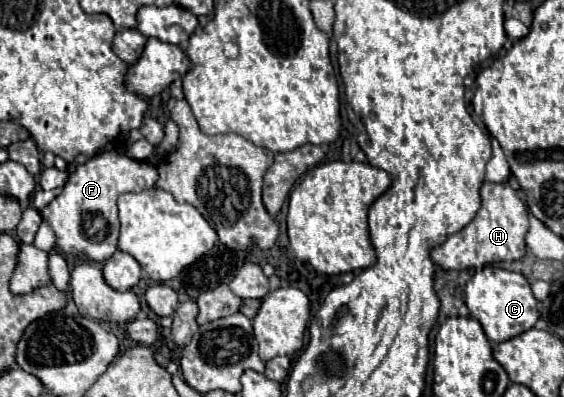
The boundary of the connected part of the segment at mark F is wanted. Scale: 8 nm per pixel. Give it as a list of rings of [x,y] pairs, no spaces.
[[[106,152],[106,154],[96,154],[90,158],[86,164],[80,164],[76,172],[68,178],[62,194],[58,194],[40,214],[46,218],[56,232],[58,238],[58,248],[68,252],[68,254],[86,254],[88,258],[96,262],[106,262],[116,250],[118,250],[118,236],[120,236],[120,222],[118,222],[118,206],[116,200],[124,192],[142,192],[148,190],[156,184],[158,172],[156,168],[146,162],[146,160],[132,160],[124,154],[118,152]]]

